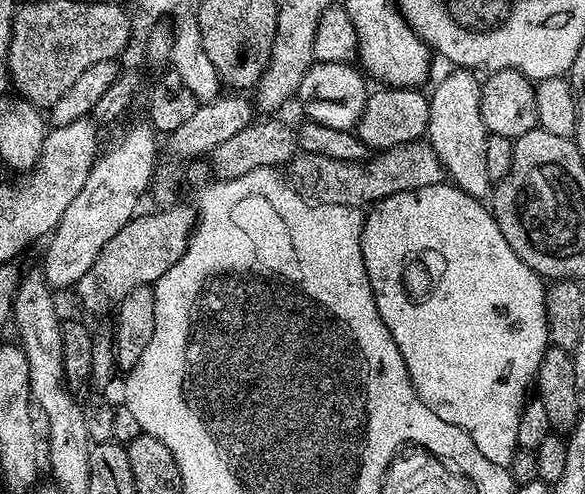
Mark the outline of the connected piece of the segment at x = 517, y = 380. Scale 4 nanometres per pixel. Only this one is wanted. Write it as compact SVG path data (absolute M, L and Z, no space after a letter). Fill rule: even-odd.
M441 183L388 195L369 210L371 213L365 214L362 223L362 258L364 267L368 271L368 283L372 287L372 295L376 299L376 311L380 311L380 319L384 321L384 327L388 327L400 351L416 395L428 408L436 411L436 415L440 415L444 423L464 430L472 439L472 443L480 447L481 453L487 459L492 459L492 463L510 467L513 466L514 452L518 453L520 449L516 439L516 426L520 424L520 415L528 400L526 388L529 385L531 388L542 362L542 356L551 344L550 320L546 318L547 286L543 278L533 273L528 263L524 263L520 255L516 255L516 251L508 247L508 239L504 239L504 231L500 231L493 212L482 205L485 204L482 204L479 198L468 196L464 191L455 188L452 183ZM510 341L522 341L522 361L518 357L510 357Z

